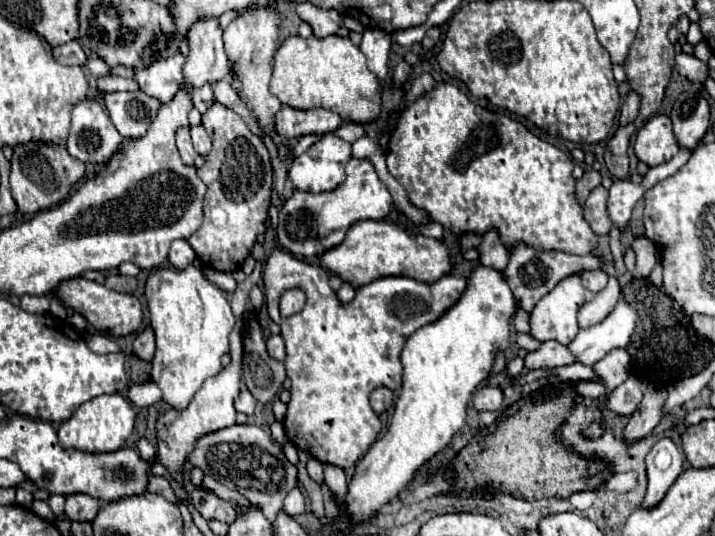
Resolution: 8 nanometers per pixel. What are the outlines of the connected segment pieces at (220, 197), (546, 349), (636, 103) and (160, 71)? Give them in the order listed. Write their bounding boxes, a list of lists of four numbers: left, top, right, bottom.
[[188,102,272,272],[524,340,574,370],[620,92,640,126],[134,52,184,104]]

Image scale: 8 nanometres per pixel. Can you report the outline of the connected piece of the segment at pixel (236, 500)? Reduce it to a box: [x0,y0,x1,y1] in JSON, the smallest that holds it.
[204,478,254,508]

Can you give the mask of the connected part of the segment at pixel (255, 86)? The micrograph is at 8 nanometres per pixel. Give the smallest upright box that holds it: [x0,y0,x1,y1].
[224,8,282,136]

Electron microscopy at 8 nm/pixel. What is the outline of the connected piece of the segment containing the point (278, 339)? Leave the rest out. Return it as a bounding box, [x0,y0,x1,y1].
[266,336,286,362]

